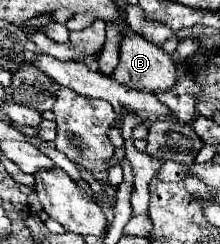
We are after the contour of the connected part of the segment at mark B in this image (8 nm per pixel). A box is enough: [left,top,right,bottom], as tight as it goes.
[113,34,177,94]

